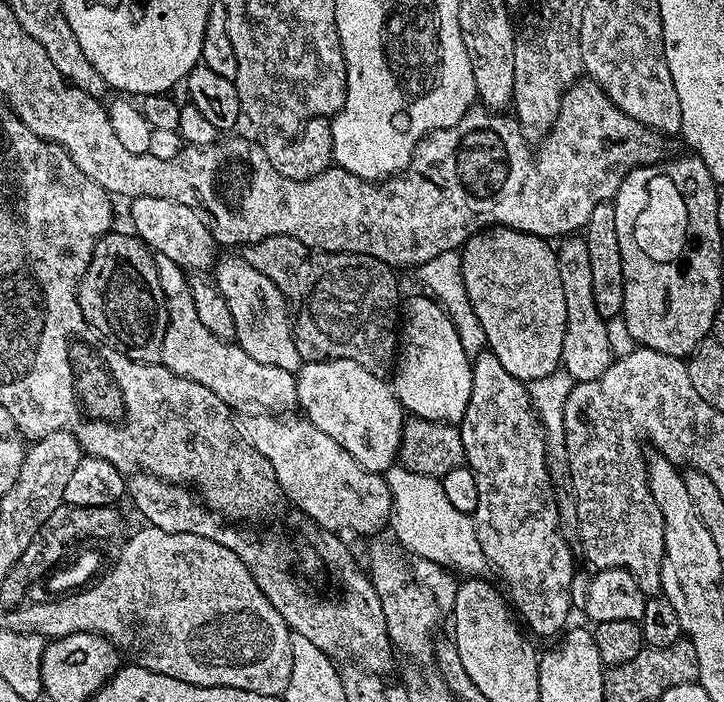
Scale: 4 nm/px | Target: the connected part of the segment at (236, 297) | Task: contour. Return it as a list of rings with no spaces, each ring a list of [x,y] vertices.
[[[243,255],[223,256],[215,261],[214,279],[226,306],[230,308],[230,318],[234,318],[235,343],[246,350],[254,362],[266,362],[266,366],[278,366],[278,370],[293,374],[299,372],[302,361],[292,333],[290,305],[284,299],[282,290],[278,290],[266,274],[254,270],[254,266],[245,262]]]

